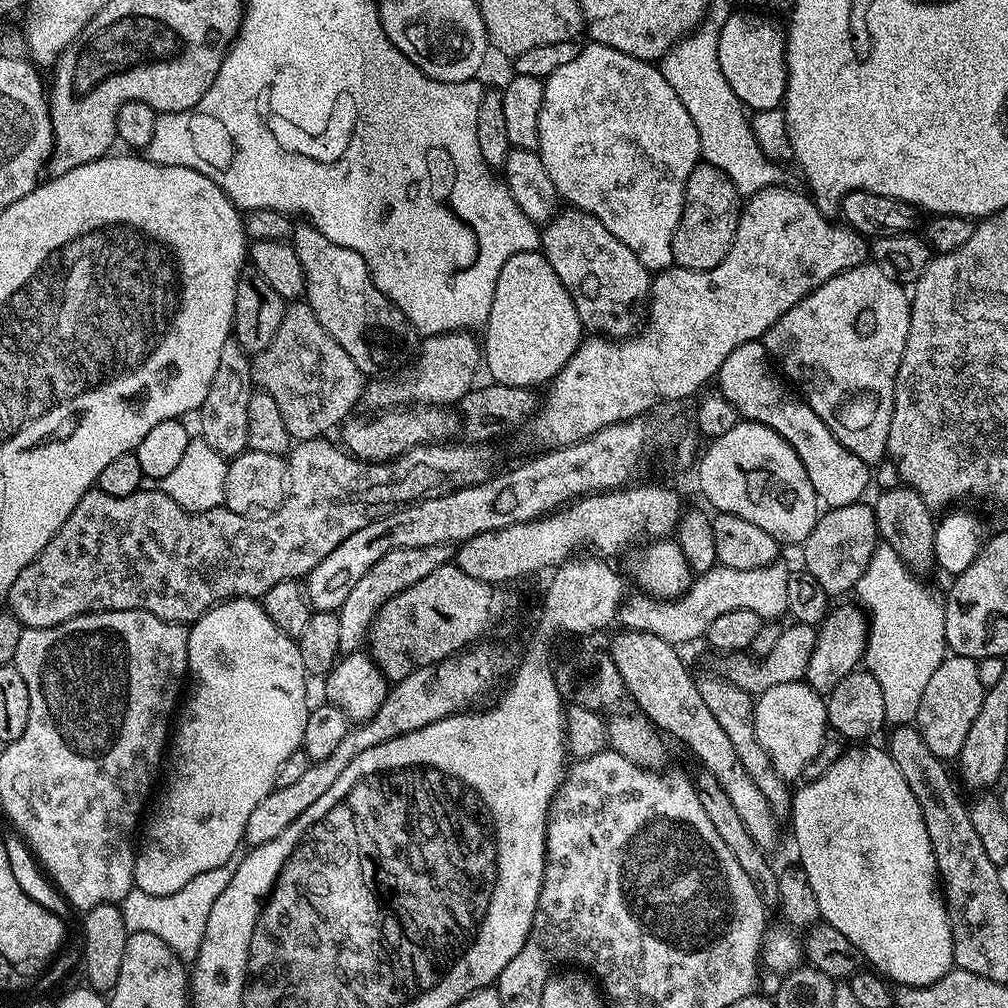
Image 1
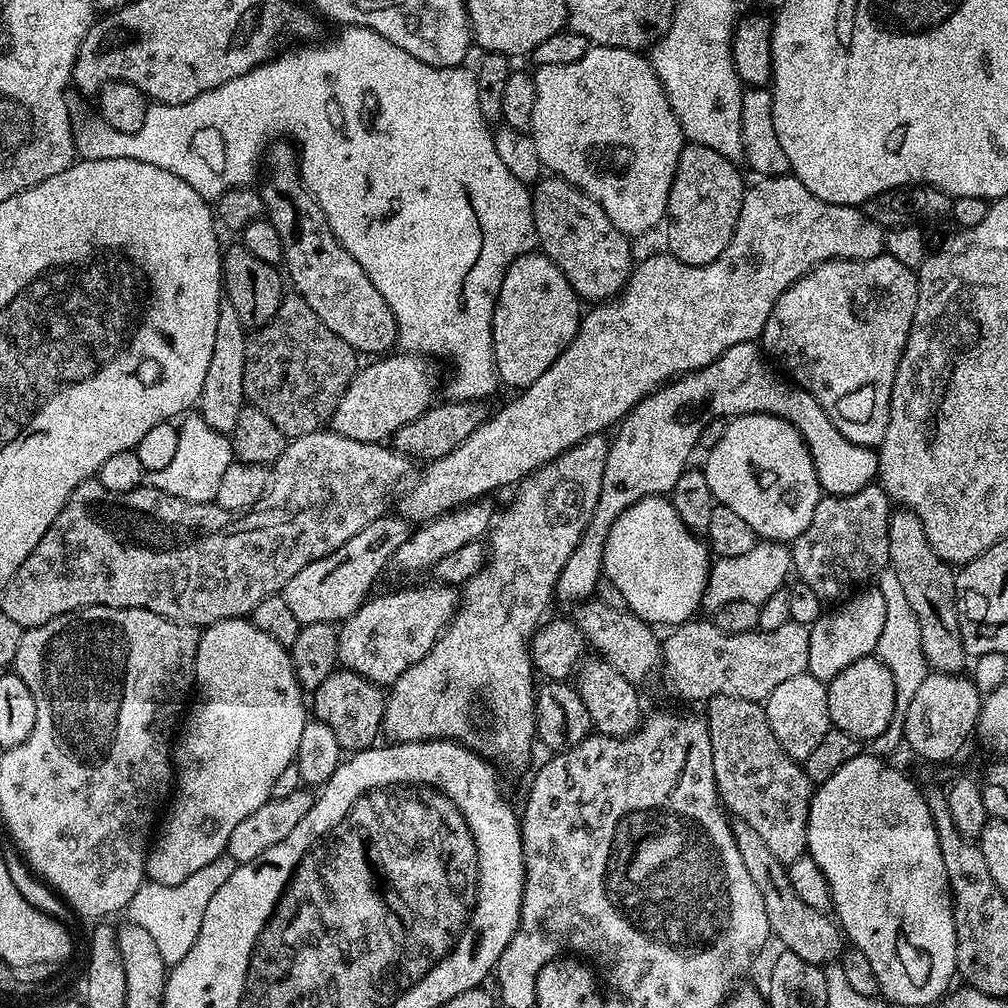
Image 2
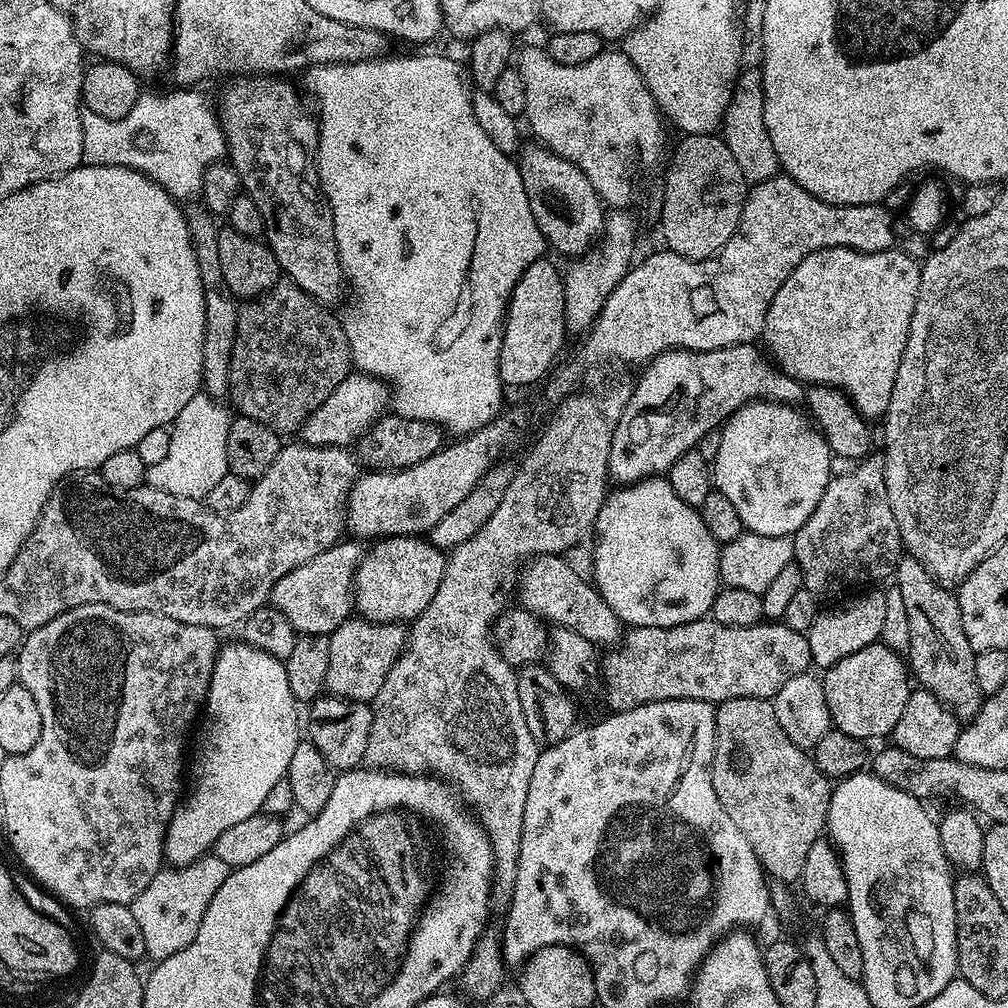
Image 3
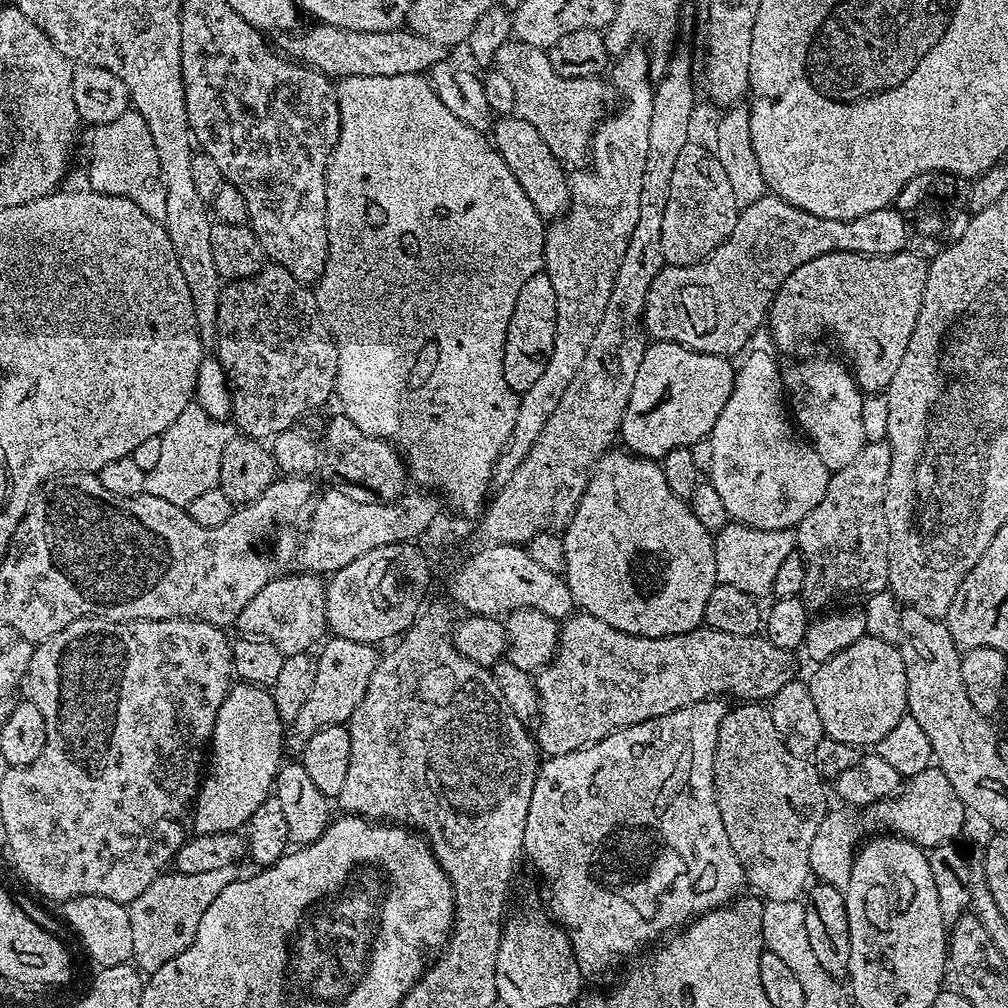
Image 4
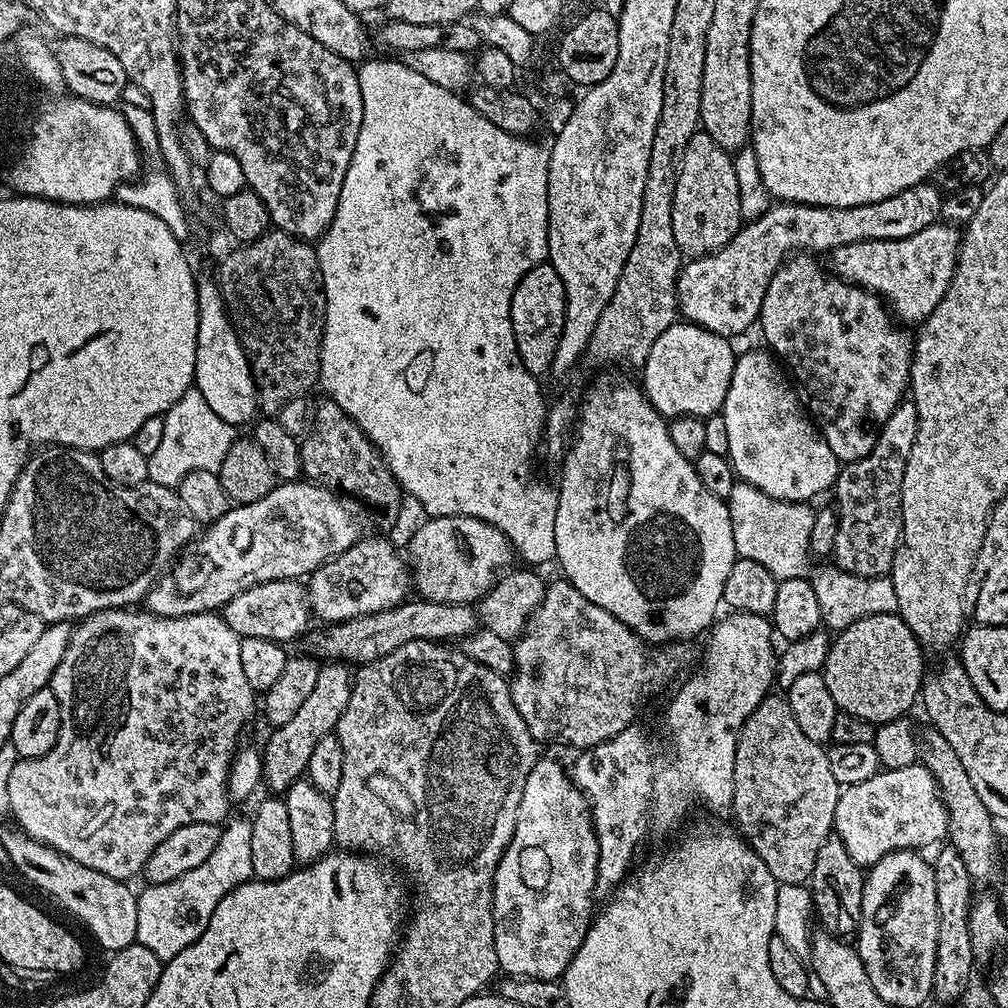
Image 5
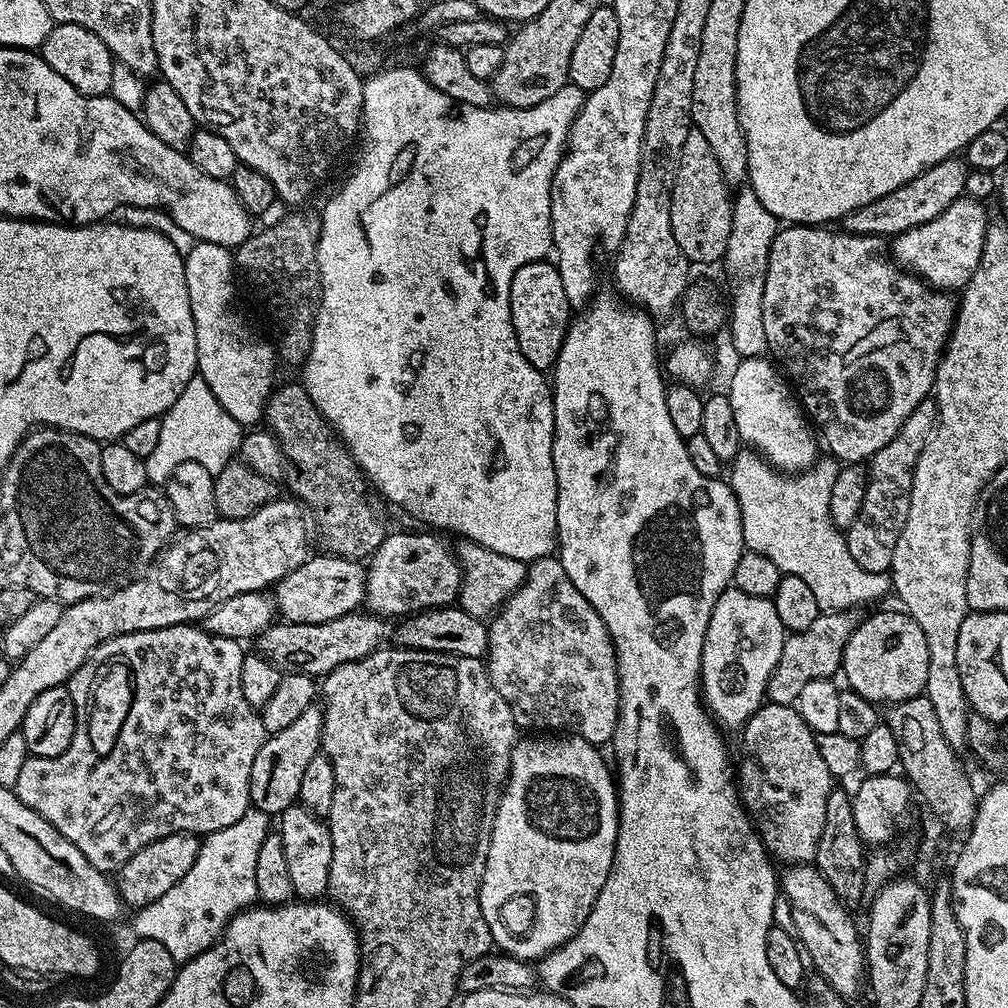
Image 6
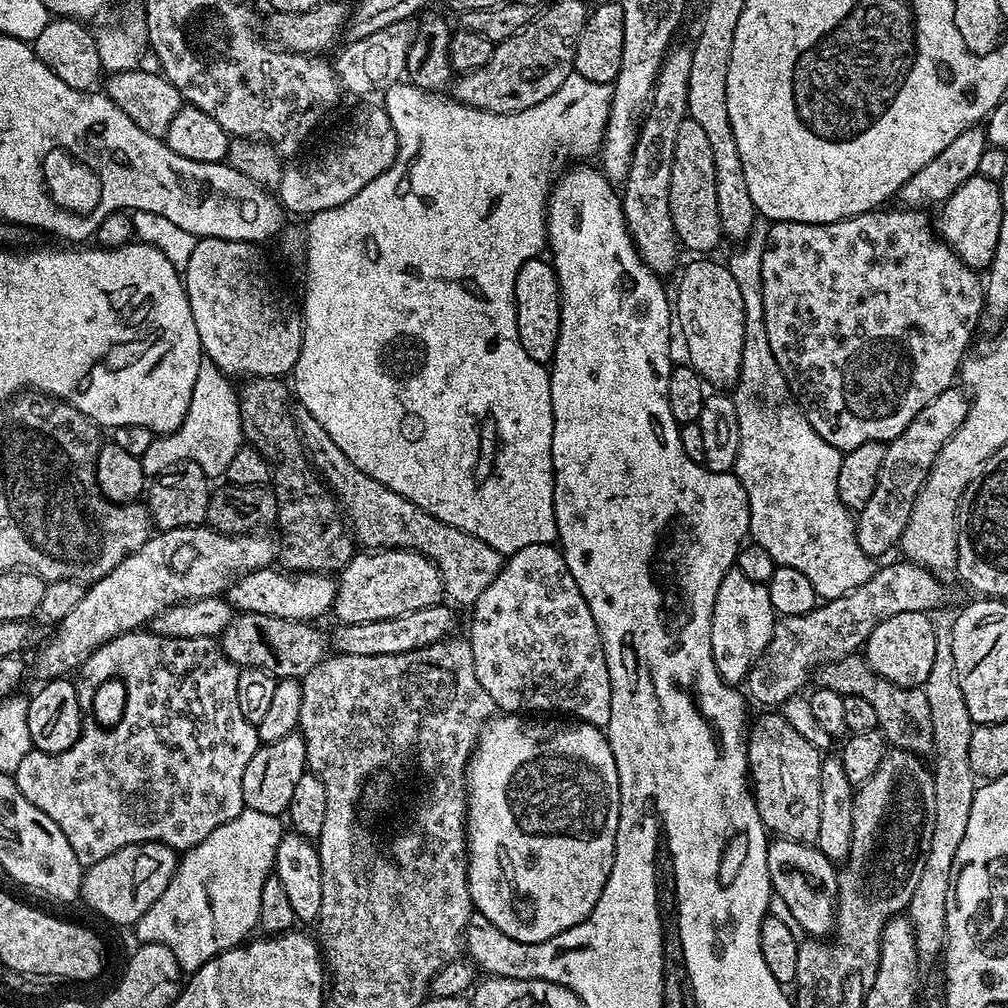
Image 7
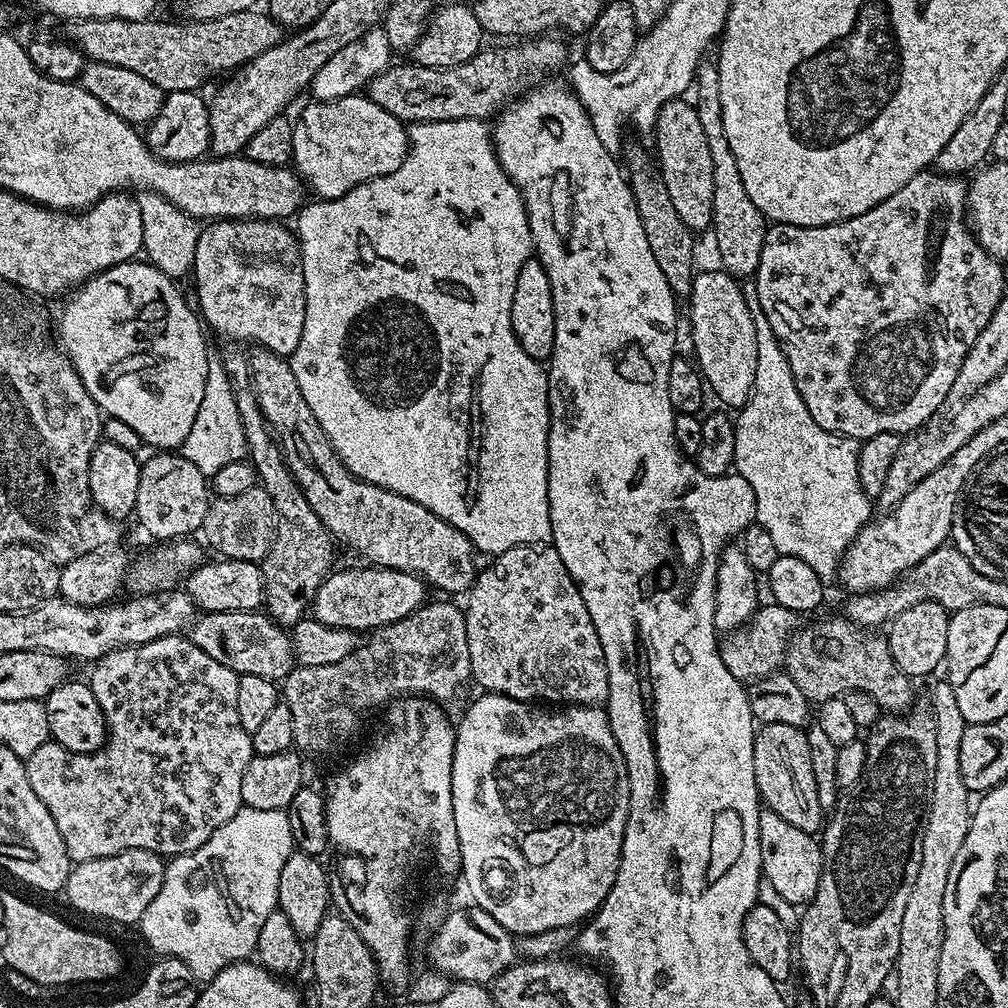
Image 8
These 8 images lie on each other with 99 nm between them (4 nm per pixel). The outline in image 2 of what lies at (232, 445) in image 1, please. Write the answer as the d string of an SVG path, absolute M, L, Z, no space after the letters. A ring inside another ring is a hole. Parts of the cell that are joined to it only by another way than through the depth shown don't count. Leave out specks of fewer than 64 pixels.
M221 303L218 310L218 327L214 329L214 350L210 354L210 367L206 369L206 382L202 382L202 394L198 401L198 415L210 427L225 434L234 430L234 422L238 422L238 414L246 407L242 374L246 374L246 346L249 333L242 318L238 318L238 310L230 303Z

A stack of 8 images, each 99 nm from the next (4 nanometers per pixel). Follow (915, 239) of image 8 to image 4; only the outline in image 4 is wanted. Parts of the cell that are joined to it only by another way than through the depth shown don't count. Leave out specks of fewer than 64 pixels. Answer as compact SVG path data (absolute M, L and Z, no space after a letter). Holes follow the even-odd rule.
M804 360L785 375L784 387L799 427L833 465L852 461L858 450L869 443L870 435L864 425L866 396L848 364L839 364L836 360Z

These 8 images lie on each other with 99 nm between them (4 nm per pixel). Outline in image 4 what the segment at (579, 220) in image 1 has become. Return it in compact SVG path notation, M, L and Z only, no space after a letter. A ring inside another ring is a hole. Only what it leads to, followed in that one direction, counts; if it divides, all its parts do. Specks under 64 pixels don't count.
M500 114L495 117L495 147L502 153L504 163L508 165L511 173L518 177L519 184L528 191L528 197L534 202L538 214L545 218L562 216L568 205L573 203L574 196L571 186L568 185L568 176L564 173L564 164L552 149L553 141L545 135L540 125L527 115L508 115L512 114Z

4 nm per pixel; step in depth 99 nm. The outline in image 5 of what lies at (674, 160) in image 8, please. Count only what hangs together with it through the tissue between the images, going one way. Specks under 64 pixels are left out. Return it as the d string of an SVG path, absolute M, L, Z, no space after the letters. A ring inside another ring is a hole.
M697 130L686 142L686 150L680 156L674 190L672 211L674 242L678 242L685 257L709 256L734 238L741 228L738 206L738 178L734 178L732 156L710 134Z

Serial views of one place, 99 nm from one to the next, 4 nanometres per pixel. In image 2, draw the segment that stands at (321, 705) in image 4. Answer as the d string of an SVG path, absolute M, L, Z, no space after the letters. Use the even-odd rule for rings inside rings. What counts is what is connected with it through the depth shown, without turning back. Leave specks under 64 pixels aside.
M443 582L429 585L429 588L404 588L401 592L388 592L385 596L373 595L365 600L351 618L339 625L339 663L347 671L370 682L390 686L399 676L406 674L414 662L422 662L458 607L455 587Z

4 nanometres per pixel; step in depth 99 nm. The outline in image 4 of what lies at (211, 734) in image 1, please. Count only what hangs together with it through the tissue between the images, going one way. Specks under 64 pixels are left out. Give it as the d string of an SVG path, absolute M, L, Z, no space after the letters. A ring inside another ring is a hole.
M233 683L228 697L222 702L212 731L210 763L207 765L206 775L203 777L194 805L194 824L196 820L195 827L200 830L227 832L247 825L252 819L254 810L258 810L258 806L262 806L262 802L266 802L266 798L274 792L276 774L282 763L280 751L285 751L286 748L286 724L285 721L280 721L282 712L277 707L275 695L269 689L267 692L264 689L267 687L259 683L247 683Z

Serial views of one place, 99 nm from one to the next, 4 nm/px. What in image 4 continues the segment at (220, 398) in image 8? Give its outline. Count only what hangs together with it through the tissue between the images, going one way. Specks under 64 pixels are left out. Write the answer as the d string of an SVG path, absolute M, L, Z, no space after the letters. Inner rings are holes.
M193 402L185 406L182 414L178 414L161 435L162 452L158 454L158 464L147 473L147 491L159 493L168 490L164 488L192 488L193 493L198 493L203 483L210 486L219 481L222 450L226 450L230 435L224 423L221 417L212 415L200 404Z

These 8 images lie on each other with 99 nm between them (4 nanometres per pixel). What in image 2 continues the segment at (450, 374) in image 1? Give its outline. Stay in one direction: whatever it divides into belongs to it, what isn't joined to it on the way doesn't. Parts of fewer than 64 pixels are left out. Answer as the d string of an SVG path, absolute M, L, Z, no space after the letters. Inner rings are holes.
M384 354L373 364L368 364L359 369L356 377L350 382L350 386L346 386L346 390L342 394L342 398L338 402L338 406L334 410L330 421L331 431L342 434L346 438L354 438L354 442L370 442L378 444L387 441L402 426L406 426L406 422L414 422L414 418L422 415L427 408L431 408L434 403L432 397L432 368L427 359L415 354L399 354L400 356L392 356L393 354Z

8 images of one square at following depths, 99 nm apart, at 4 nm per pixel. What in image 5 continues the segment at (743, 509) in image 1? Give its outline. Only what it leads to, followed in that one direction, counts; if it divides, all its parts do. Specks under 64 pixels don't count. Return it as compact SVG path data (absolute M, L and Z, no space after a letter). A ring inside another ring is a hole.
M741 351L736 357L730 390L722 409L723 447L732 463L732 471L743 483L762 490L762 494L775 500L789 500L795 504L815 501L815 496L835 485L842 461L806 415L777 357L771 351L763 351Z

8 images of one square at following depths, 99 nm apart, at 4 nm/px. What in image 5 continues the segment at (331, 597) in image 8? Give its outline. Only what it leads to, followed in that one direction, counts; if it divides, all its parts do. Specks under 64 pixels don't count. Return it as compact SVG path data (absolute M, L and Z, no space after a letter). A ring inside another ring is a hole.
M434 516L425 521L409 538L406 551L415 595L422 600L475 605L509 567L508 559L514 556L511 544L497 528L478 518Z

